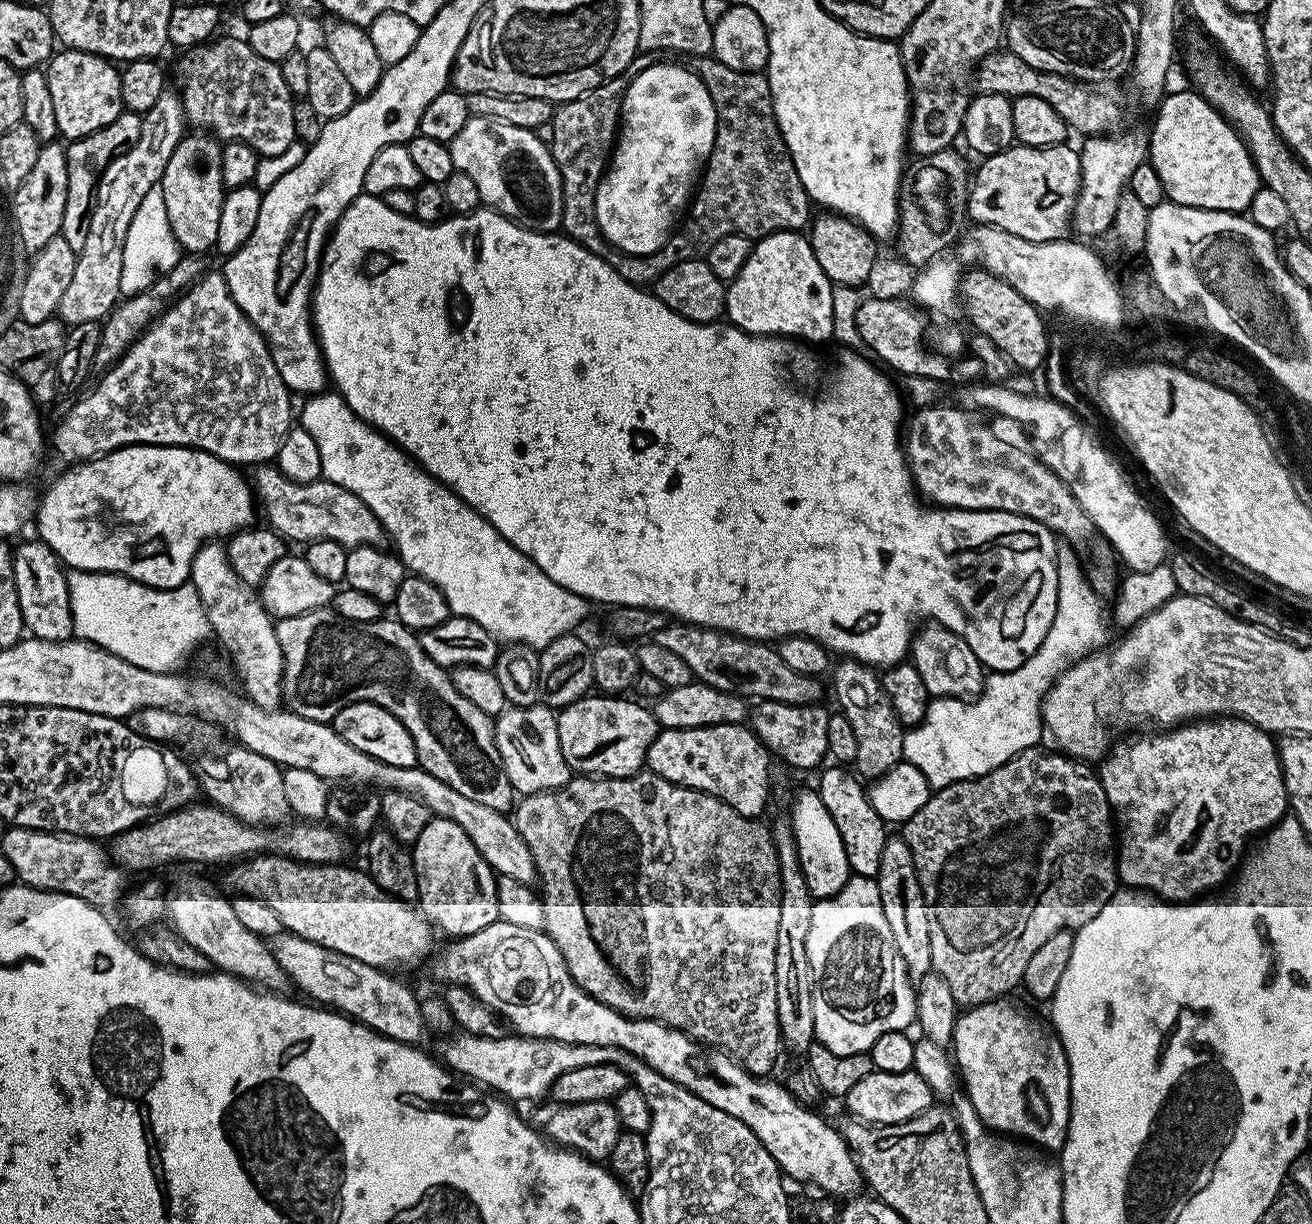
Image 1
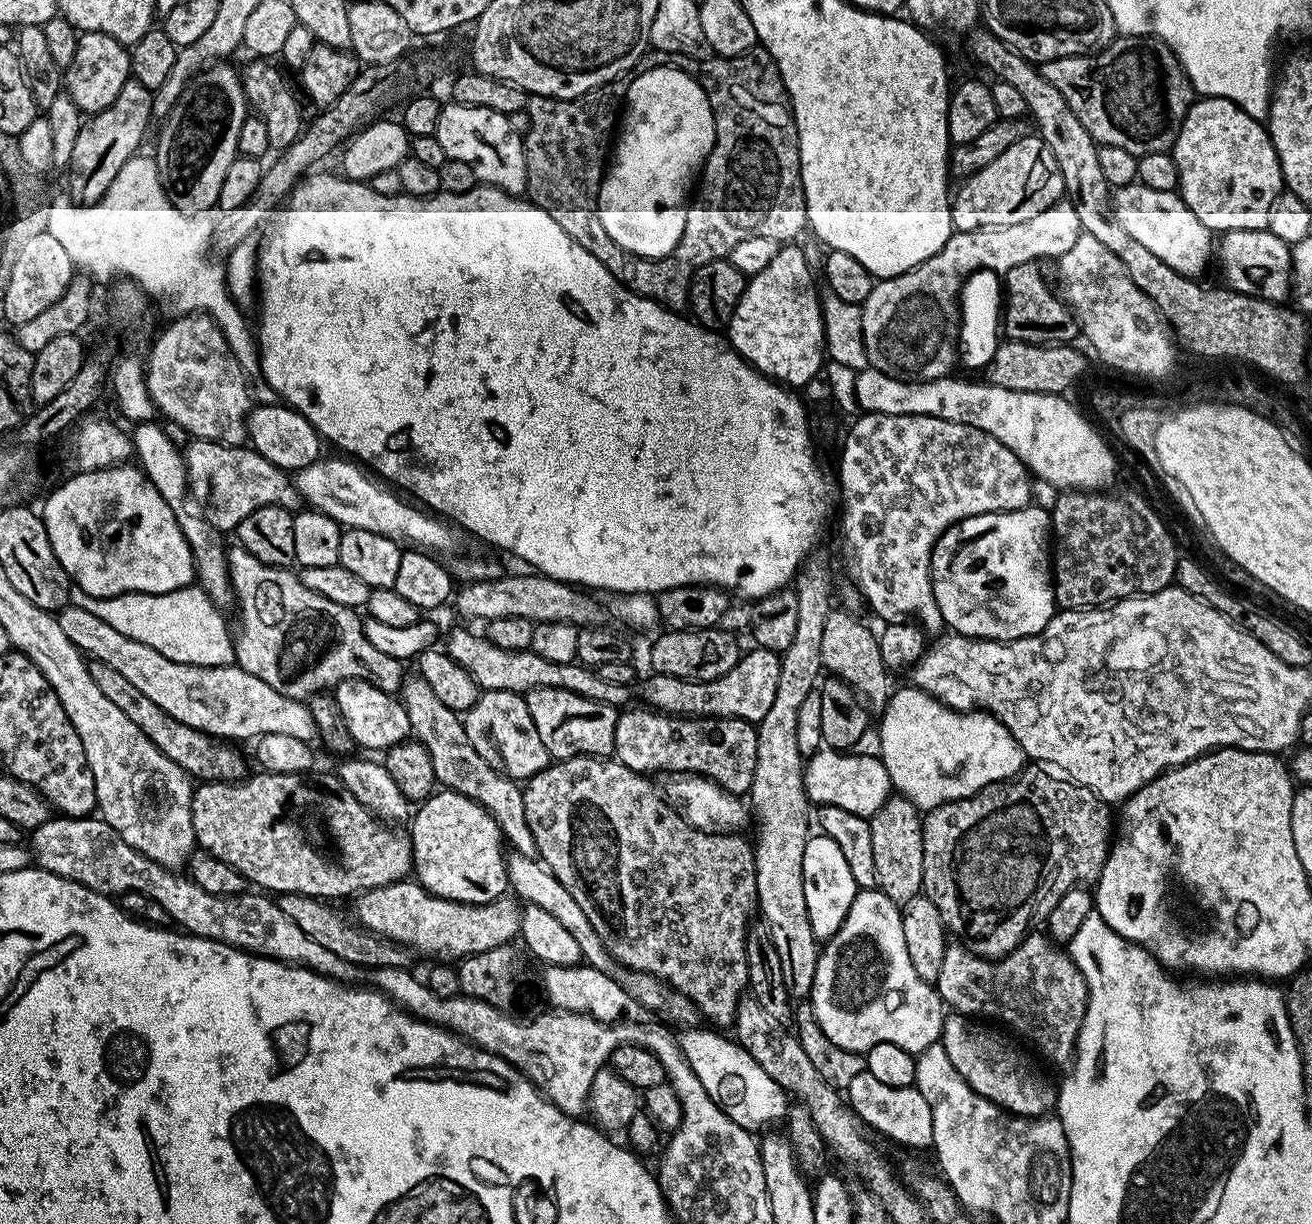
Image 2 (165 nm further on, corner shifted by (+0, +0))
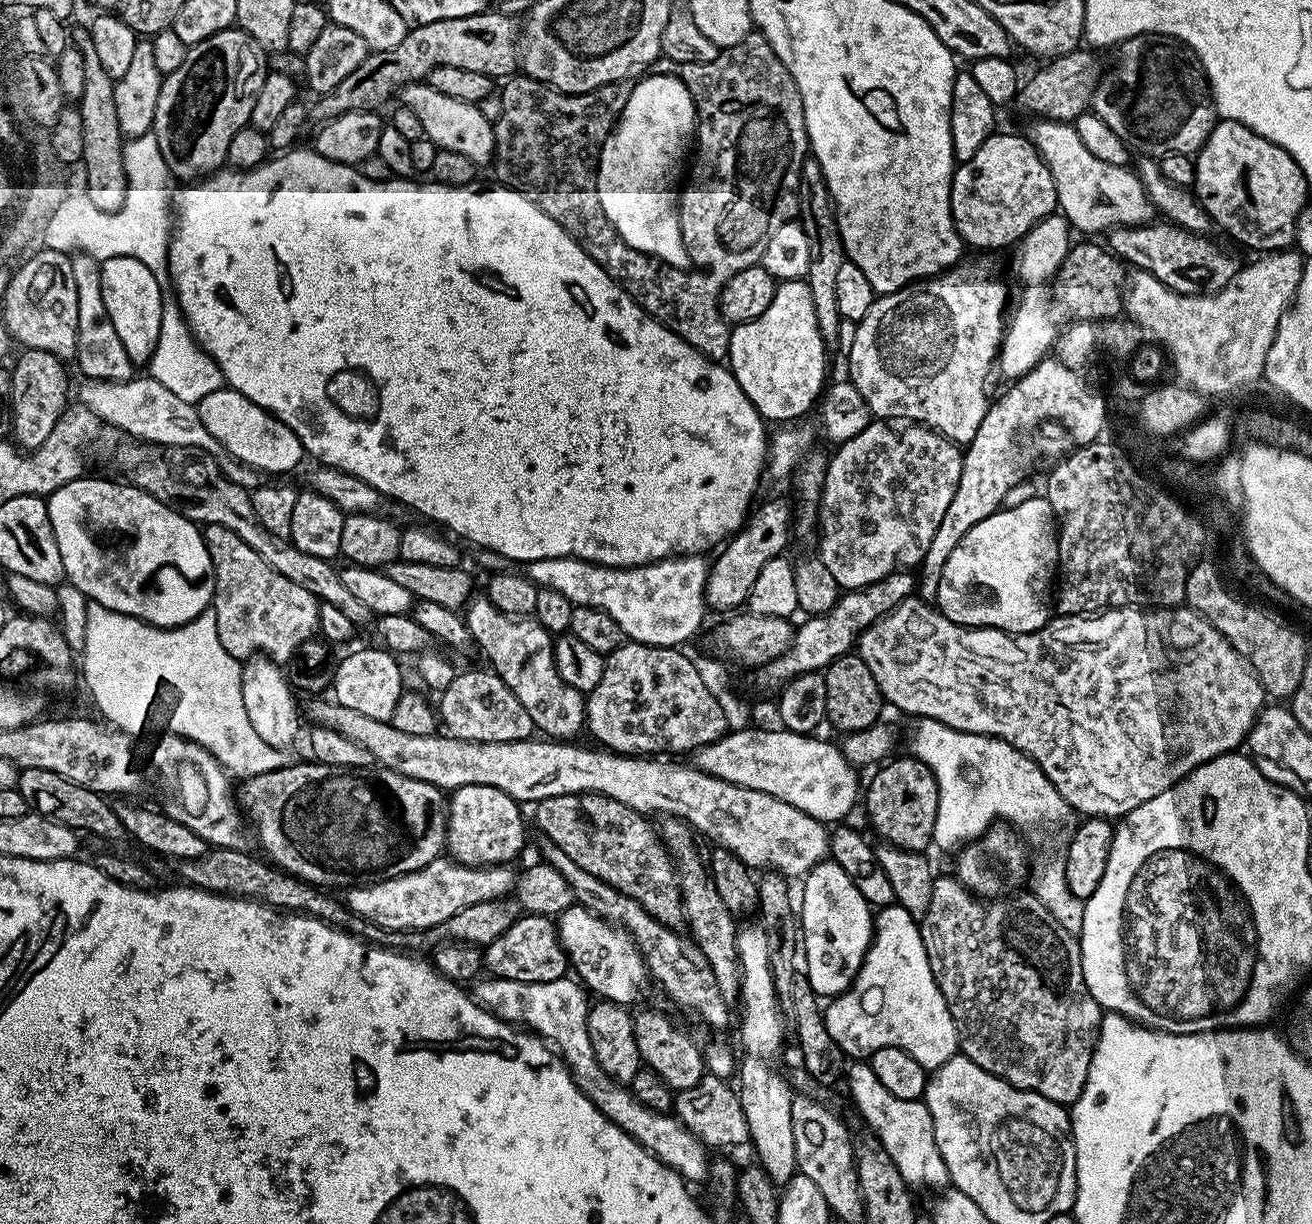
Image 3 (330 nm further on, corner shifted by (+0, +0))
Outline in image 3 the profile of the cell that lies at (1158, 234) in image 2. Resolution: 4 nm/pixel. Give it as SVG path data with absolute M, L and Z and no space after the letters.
M1037 119L1030 131L1032 145L1046 162L1056 187L1059 211L1073 229L1080 232L1107 233L1125 224L1146 224L1153 219L1154 209L1139 175L1127 167L1111 165L1090 154L1073 125L1062 120Z

